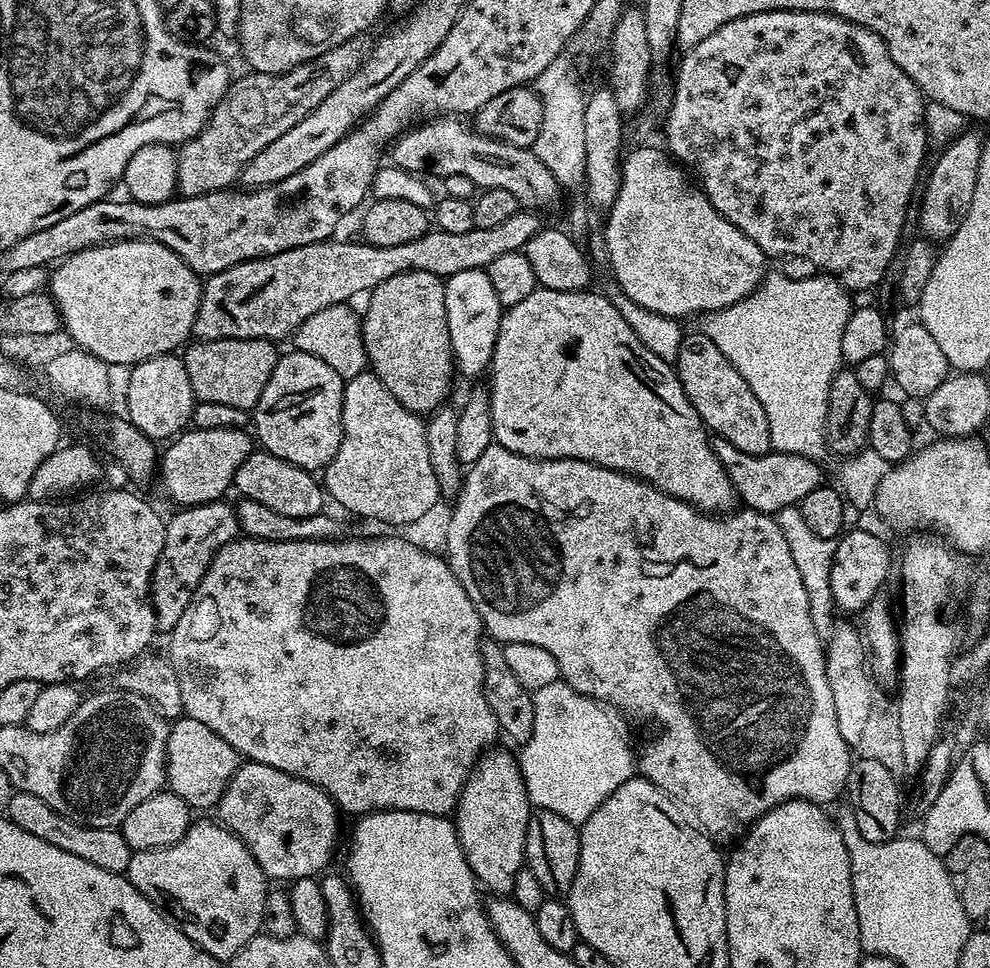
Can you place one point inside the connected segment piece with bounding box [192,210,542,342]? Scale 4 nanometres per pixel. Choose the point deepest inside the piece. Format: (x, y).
(268, 298)

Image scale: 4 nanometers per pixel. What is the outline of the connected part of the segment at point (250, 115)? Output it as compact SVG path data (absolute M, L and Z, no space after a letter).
M367 35L355 36L330 50L326 54L318 54L310 62L302 62L302 66L294 66L285 72L278 74L262 74L261 72L249 71L248 76L240 76L231 81L226 94L218 102L213 110L212 117L208 120L203 130L193 138L187 140L178 152L178 178L176 187L180 196L201 196L207 192L219 192L228 190L239 181L240 174L254 158L254 154L262 154L274 138L282 138L290 126L298 126L302 118L306 118L315 110L342 82L346 82L362 66L364 59L368 57L370 40Z

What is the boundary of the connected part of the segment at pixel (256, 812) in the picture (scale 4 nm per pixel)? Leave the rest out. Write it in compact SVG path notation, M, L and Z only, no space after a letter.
M262 762L241 763L214 812L219 823L234 832L254 854L258 866L272 882L319 877L336 852L342 817L336 801L318 786Z

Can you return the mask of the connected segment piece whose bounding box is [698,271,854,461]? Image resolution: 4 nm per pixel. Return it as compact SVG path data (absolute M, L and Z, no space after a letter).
M769 271L765 275L764 281L746 298L742 298L717 312L703 313L698 328L699 331L706 334L706 338L710 338L710 342L714 342L714 346L718 346L718 350L722 350L726 354L726 362L730 362L730 366L734 366L734 370L738 370L738 374L742 374L742 378L746 378L746 386L750 386L750 390L754 390L754 398L758 398L758 402L762 402L762 410L766 410L766 422L770 422L770 442L773 449L777 452L798 454L819 461L820 455L826 452L827 392L830 390L832 377L841 370L841 367L836 365L836 356L760 356L760 352L732 352L732 348L740 348L740 344L839 344L842 346L842 330L846 330L846 322L854 310L854 303L852 304L851 298L848 297L851 296L849 289L845 288L839 280L827 274L812 275L816 276L808 276L805 280L791 280L790 277L783 276L780 272Z

